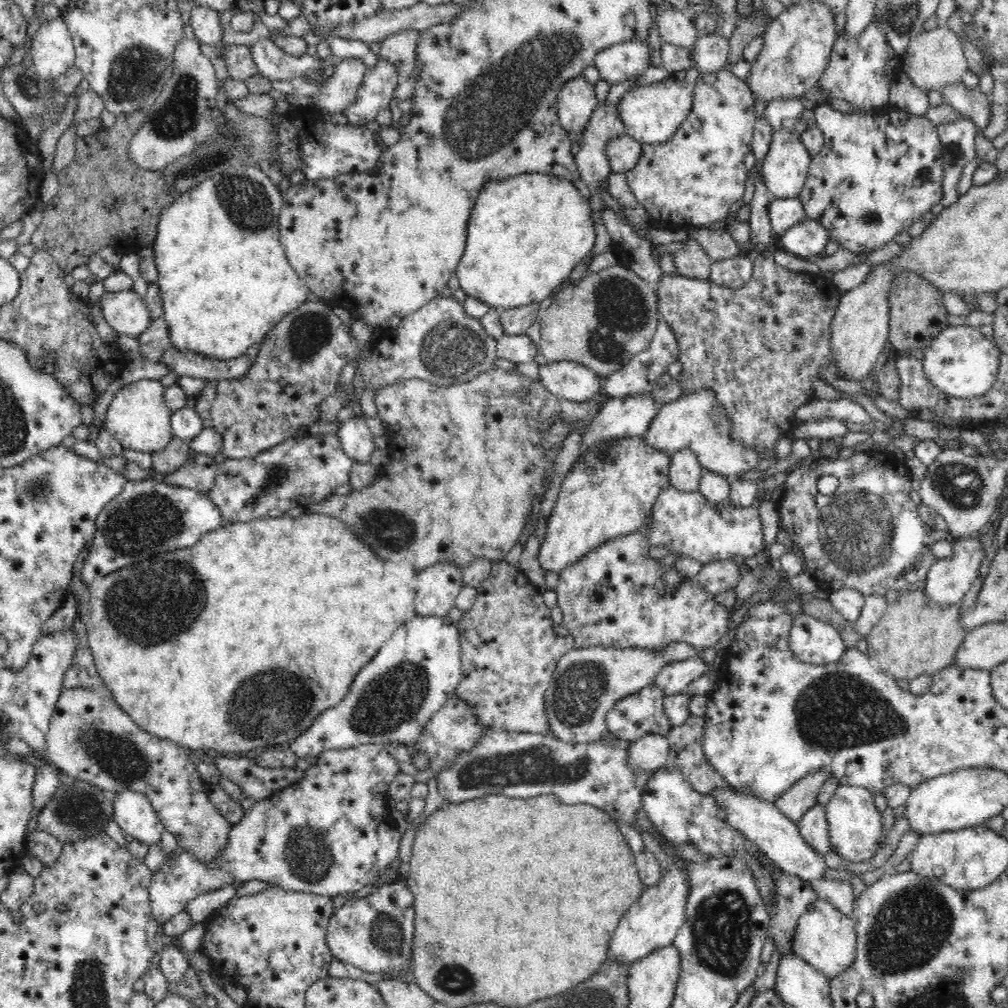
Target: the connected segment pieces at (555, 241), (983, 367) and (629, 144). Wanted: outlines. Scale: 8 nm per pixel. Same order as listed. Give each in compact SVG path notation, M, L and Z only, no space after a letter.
M522 173L513 177L503 179L488 179L480 189L476 202L474 203L470 218L468 219L467 243L464 254L456 267L456 276L458 277L461 290L466 292L467 296L474 296L482 302L488 304L489 308L496 307L500 310L524 306L533 302L540 303L546 297L550 296L562 282L568 279L572 270L588 257L590 250L594 246L596 230L592 220L592 211L588 198L580 195L574 183L564 177L557 177L552 174L544 173Z
M949 325L923 352L923 367L928 380L940 391L956 398L974 398L986 394L997 381L1001 350L978 328Z
M627 133L618 134L607 145L607 156L611 171L615 173L627 173L640 161L642 155L642 143L634 140Z

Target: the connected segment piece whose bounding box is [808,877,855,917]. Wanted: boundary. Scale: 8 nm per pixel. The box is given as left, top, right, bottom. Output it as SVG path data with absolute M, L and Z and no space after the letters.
M839 877L834 880L810 880L808 884L818 893L820 899L831 902L842 914L852 916L855 900L848 879Z

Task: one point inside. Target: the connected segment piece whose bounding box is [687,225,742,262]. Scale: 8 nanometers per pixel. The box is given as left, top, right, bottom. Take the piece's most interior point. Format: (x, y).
(718, 243)

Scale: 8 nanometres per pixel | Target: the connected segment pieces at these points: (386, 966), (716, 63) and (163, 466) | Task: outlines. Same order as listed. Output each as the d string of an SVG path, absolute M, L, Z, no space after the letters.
M400 876L396 878L394 881L389 882L386 885L376 888L366 897L360 897L353 900L348 900L341 907L333 912L330 917L328 926L325 932L325 939L329 949L332 951L332 954L337 959L340 959L344 964L349 964L355 966L356 969L360 969L364 972L370 974L380 974L384 973L388 975L388 979L394 979L398 981L406 981L407 980L407 972L412 970L411 960L413 957L413 938L415 937L415 910L413 905L413 894L409 892L408 885L405 876Z
M708 33L699 37L691 51L692 66L699 72L712 73L724 68L730 58L730 40L721 33Z
M174 436L166 448L152 452L153 473L159 478L169 478L186 462L190 451L189 442Z

